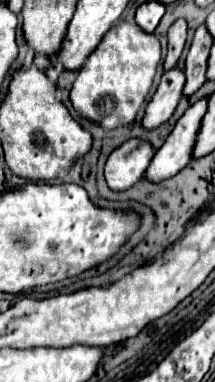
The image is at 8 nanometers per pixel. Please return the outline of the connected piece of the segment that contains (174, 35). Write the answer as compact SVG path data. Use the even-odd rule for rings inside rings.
M177 19L169 33L167 33L167 39L169 39L169 47L167 47L167 57L163 61L163 67L165 71L173 69L181 57L181 51L185 47L185 37L187 37L187 21L185 19Z

